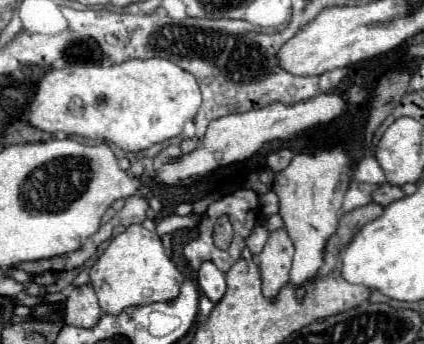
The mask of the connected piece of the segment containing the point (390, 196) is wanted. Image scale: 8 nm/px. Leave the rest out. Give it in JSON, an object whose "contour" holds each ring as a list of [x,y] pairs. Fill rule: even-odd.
{"contour":[[[381,184],[381,186],[371,194],[373,202],[377,202],[377,204],[381,204],[381,206],[389,206],[391,202],[395,202],[395,200],[399,200],[399,198],[403,198],[403,196],[405,196],[403,190],[401,190],[399,186],[393,186],[393,184]]]}

